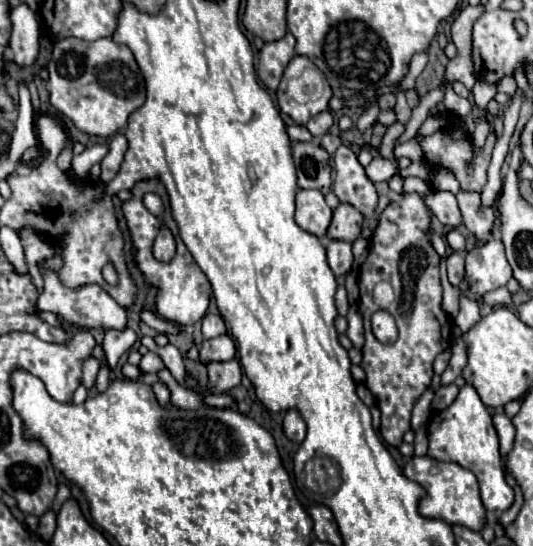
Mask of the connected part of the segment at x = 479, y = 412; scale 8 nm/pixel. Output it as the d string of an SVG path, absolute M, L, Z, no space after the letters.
M465 384L459 390L455 402L441 412L441 420L433 422L433 430L429 432L429 456L437 460L451 460L463 464L463 468L471 470L481 488L481 502L487 512L505 512L513 504L513 488L507 484L503 468L501 468L501 454L499 454L499 438L491 422L491 414L487 412L485 404L479 400L475 388Z

